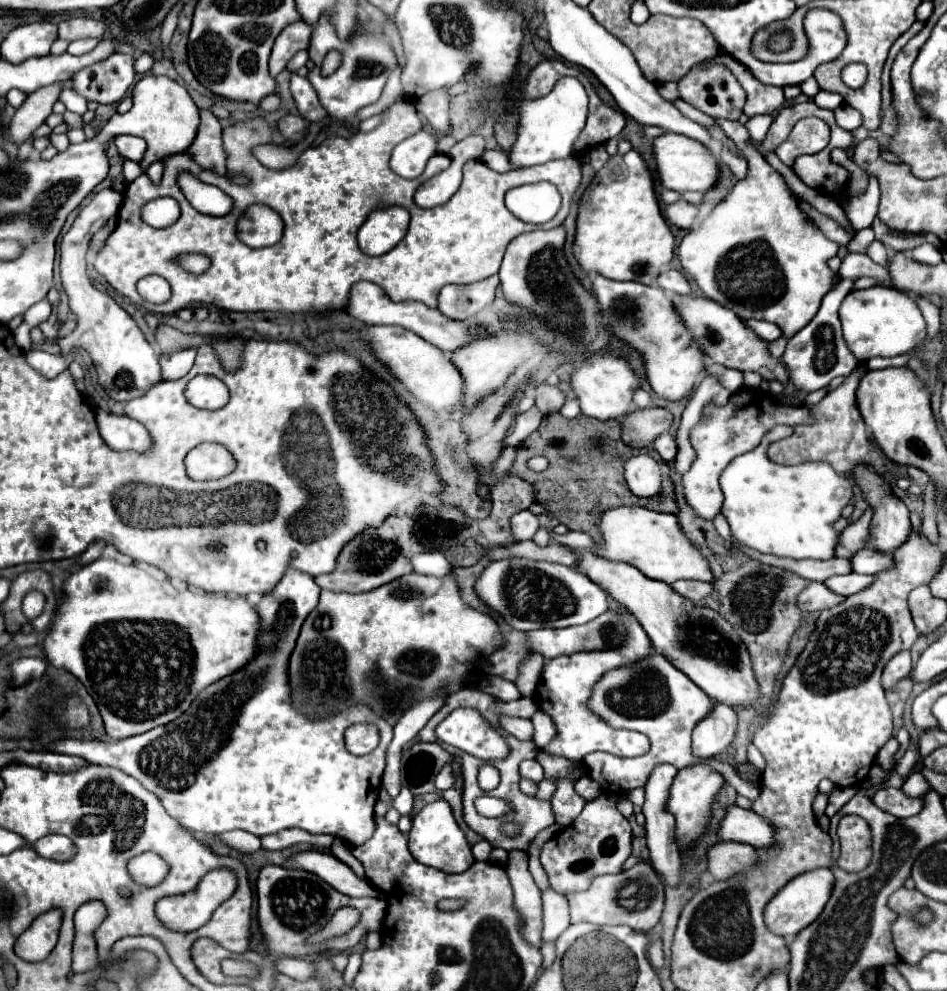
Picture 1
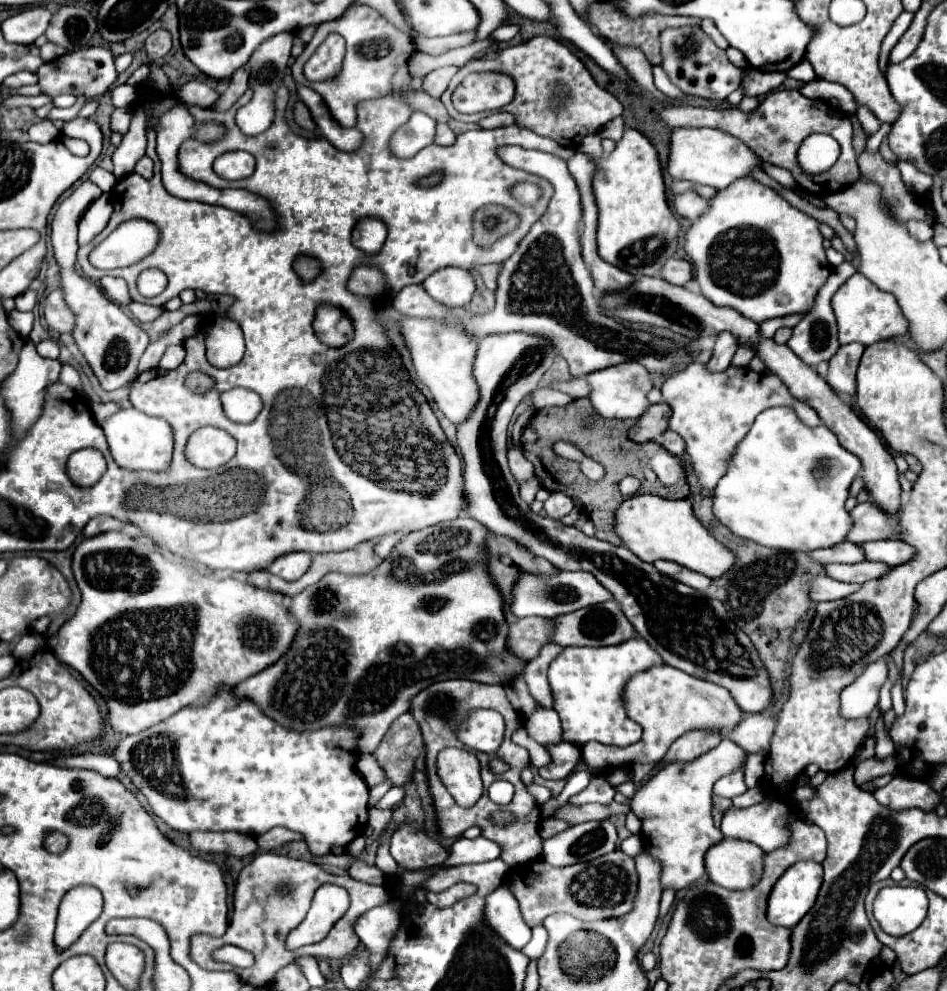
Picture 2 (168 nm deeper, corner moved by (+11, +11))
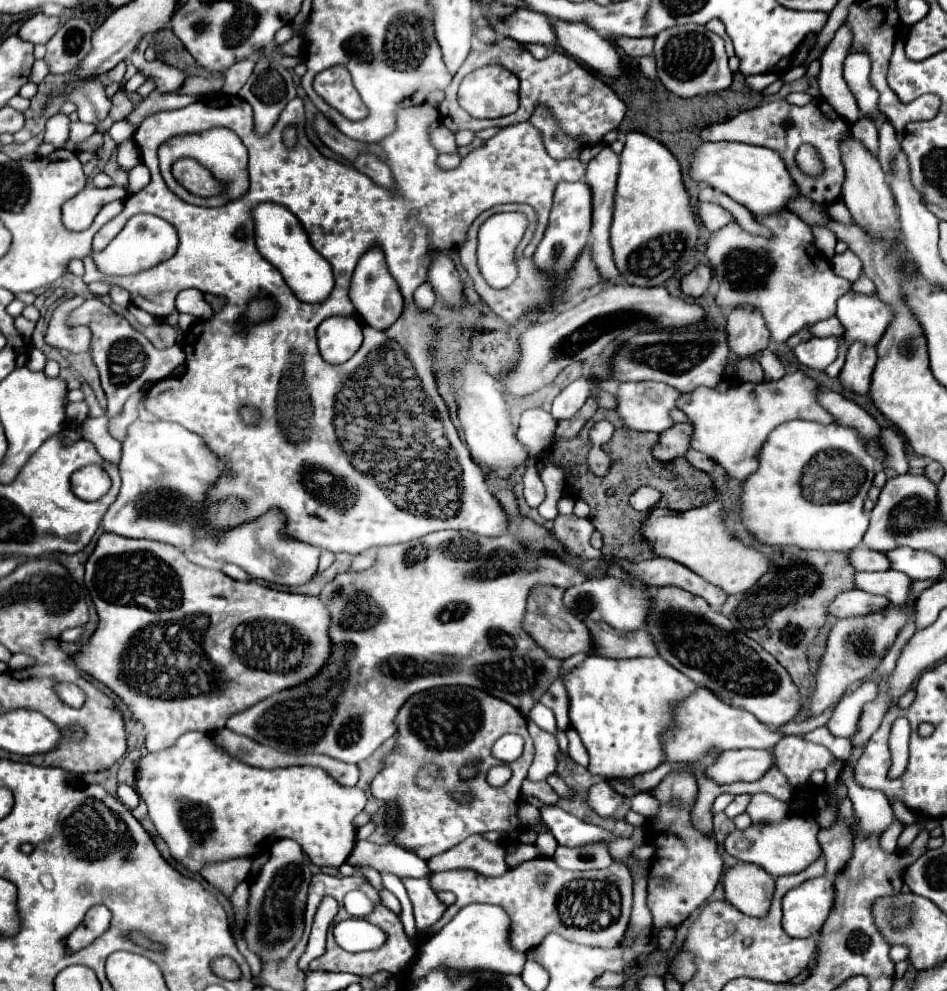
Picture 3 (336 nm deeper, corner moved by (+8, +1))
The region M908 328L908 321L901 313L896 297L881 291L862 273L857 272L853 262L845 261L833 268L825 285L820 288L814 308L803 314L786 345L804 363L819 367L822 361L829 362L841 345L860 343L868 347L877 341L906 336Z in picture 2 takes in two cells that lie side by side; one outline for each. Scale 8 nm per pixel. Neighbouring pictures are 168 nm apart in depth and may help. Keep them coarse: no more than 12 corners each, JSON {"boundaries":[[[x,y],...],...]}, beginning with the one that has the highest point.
{"boundaries":[[[853,262],[833,268],[814,308],[786,345],[819,367],[841,347],[831,299],[857,273]],[[854,273],[831,299],[840,345],[907,335],[896,297]]]}

